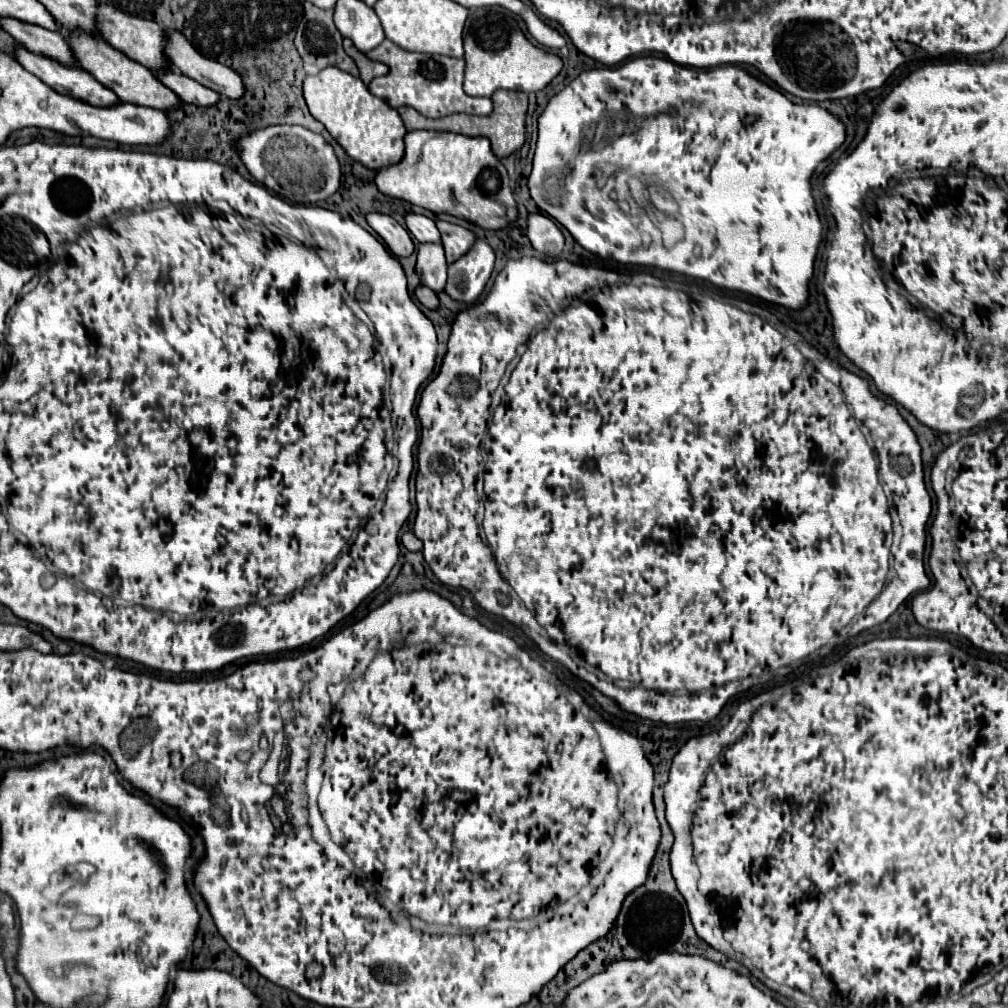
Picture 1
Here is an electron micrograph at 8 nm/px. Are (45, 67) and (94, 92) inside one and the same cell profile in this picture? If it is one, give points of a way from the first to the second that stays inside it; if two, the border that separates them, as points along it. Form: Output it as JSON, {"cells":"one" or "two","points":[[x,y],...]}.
{"cells":"one","points":[[96,88]]}

